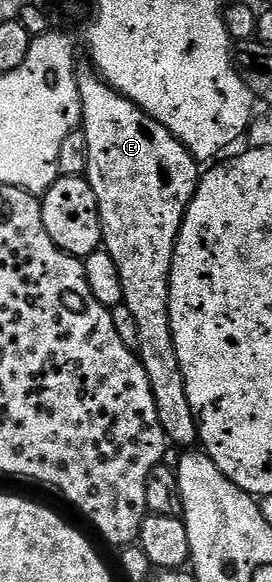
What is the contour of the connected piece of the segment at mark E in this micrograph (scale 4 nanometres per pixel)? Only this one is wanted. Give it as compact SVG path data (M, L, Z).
M79 66L76 78L82 102L80 130L88 137L88 169L84 178L92 185L92 193L96 193L104 249L112 261L116 261L116 269L120 269L120 285L124 285L123 304L136 321L136 354L148 373L148 385L156 401L156 417L160 417L167 440L178 448L190 449L193 443L195 446L199 442L198 426L192 405L188 405L188 393L184 389L184 377L170 328L170 270L186 210L198 188L199 164L172 132L141 111L132 100L125 99L93 66Z

